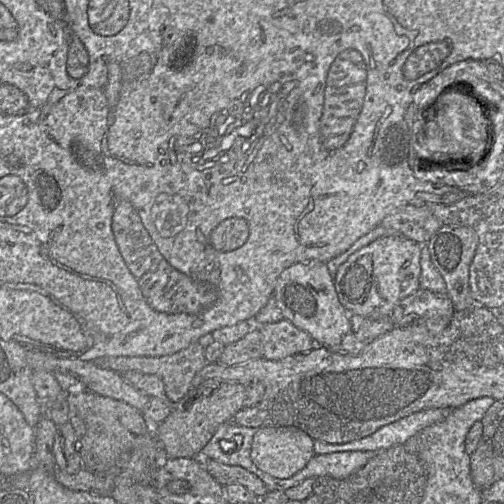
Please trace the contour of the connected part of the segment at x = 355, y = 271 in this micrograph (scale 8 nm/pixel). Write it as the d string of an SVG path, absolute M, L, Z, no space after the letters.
M401 235L378 238L339 266L334 285L340 303L350 314L368 319L390 317L399 301L420 288L421 246Z

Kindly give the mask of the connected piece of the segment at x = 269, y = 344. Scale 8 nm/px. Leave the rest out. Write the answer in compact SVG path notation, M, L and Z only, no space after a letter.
M287 319L256 325L262 335L262 354L268 360L281 360L309 352L316 345L313 338Z

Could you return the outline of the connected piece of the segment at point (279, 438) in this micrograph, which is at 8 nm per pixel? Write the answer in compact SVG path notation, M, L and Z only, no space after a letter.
M262 427L254 435L251 459L269 475L287 479L303 469L315 455L313 441L296 427Z

